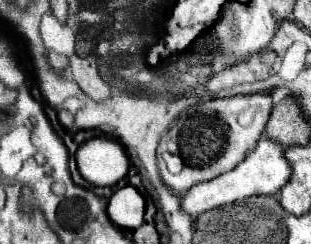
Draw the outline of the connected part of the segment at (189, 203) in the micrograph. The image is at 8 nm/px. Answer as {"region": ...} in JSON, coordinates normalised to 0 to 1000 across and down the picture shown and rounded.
{"region":[[[842,557],[830,598],[752,697],[720,705],[714,721],[701,721],[688,738],[617,762],[585,820],[585,861],[617,877],[617,885],[637,885],[662,861],[727,844],[727,836],[752,836],[752,828],[778,828],[778,820],[810,811],[810,803],[894,795],[900,770],[913,754],[926,754],[932,713],[939,713],[939,689],[926,680],[926,656],[913,648],[913,598],[887,590],[881,574],[862,574],[862,557]]]}

